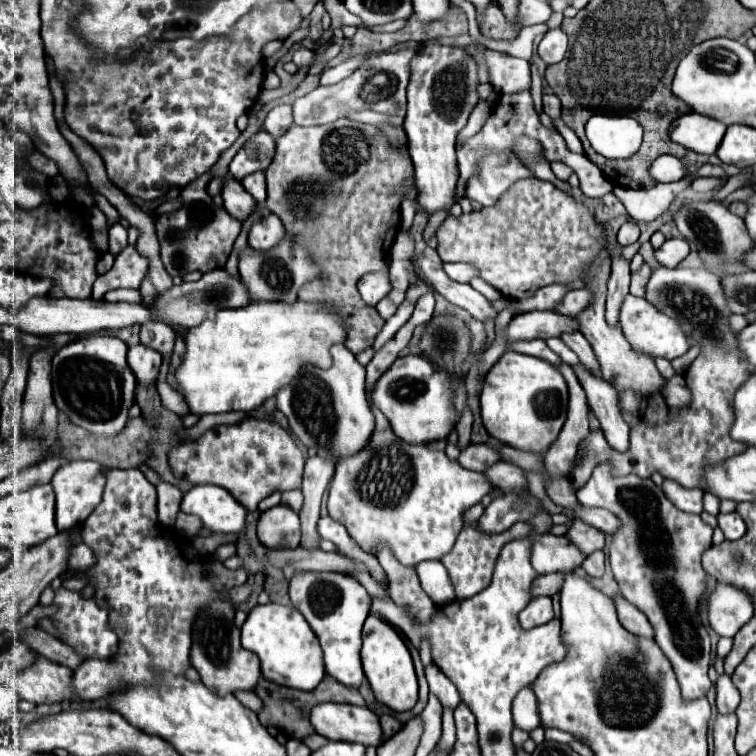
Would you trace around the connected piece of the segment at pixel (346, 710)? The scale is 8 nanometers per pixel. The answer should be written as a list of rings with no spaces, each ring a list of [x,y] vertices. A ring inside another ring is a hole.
[[[319,703],[311,709],[313,729],[333,741],[353,741],[367,745],[379,745],[381,731],[379,719],[369,707]]]

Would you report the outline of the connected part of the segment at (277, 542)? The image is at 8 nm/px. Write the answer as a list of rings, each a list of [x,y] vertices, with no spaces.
[[[275,505],[261,513],[257,523],[259,541],[271,549],[297,549],[301,539],[299,515],[287,505]]]

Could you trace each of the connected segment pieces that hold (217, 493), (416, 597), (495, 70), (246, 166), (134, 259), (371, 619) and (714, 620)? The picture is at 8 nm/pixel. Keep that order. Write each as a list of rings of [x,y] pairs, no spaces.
[[[195,485],[181,501],[181,511],[197,515],[205,529],[211,533],[241,533],[245,527],[247,511],[217,485]]]
[[[379,545],[377,557],[381,559],[381,567],[385,569],[385,573],[389,577],[389,595],[391,595],[391,599],[395,599],[397,605],[411,607],[411,613],[417,619],[429,619],[433,609],[435,609],[435,603],[421,589],[415,567],[401,565],[397,561],[397,557],[385,545]]]
[[[489,49],[483,51],[483,59],[496,93],[513,94],[531,89],[529,61]]]
[[[259,131],[257,135],[253,135],[243,149],[235,155],[235,159],[229,165],[229,173],[241,181],[243,177],[263,171],[269,167],[271,159],[275,153],[275,141],[267,131]]]
[[[127,245],[117,257],[111,271],[99,275],[93,285],[93,299],[103,299],[103,295],[111,289],[137,289],[147,273],[147,259],[137,253],[135,247]]]
[[[369,615],[363,625],[363,649],[361,649],[361,661],[365,677],[369,679],[369,685],[375,693],[375,697],[391,707],[393,711],[409,711],[417,703],[417,677],[411,661],[411,653],[403,639],[397,635],[397,631],[385,623],[383,619]]]
[[[717,583],[705,607],[709,613],[709,625],[721,637],[735,637],[735,633],[753,617],[749,595],[727,583]]]

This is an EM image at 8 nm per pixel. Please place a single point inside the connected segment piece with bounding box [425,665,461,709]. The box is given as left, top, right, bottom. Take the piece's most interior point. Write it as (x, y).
(446, 692)

